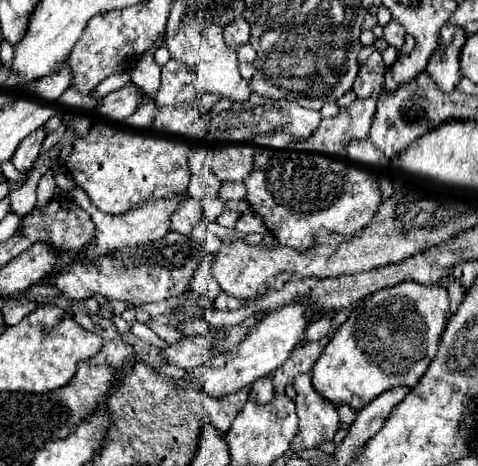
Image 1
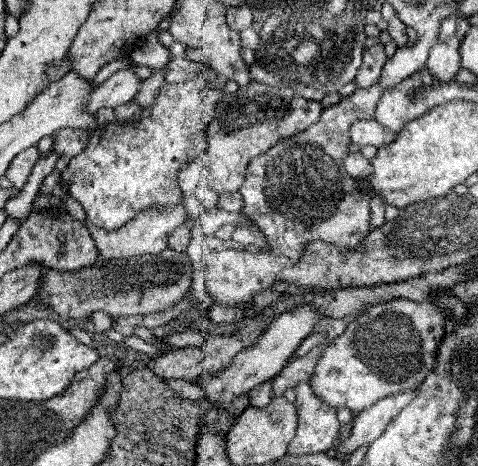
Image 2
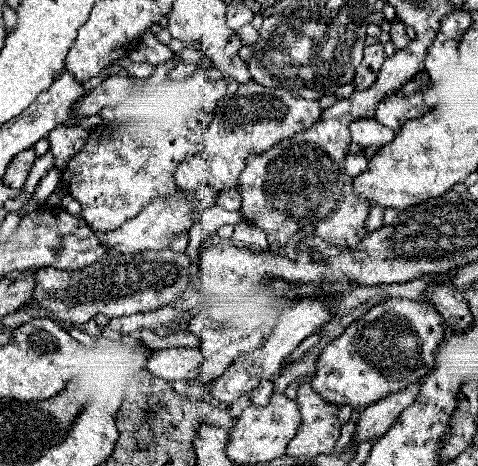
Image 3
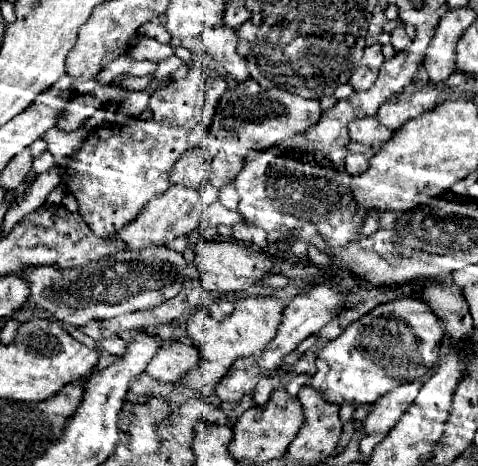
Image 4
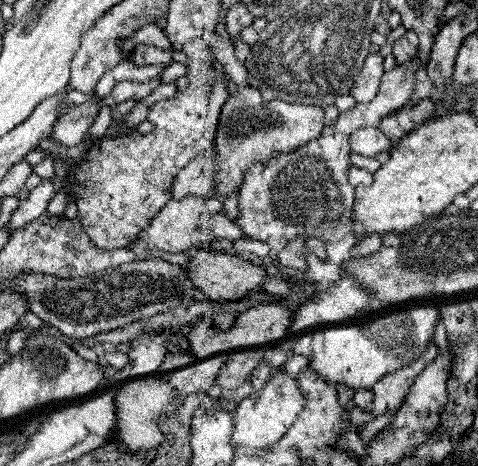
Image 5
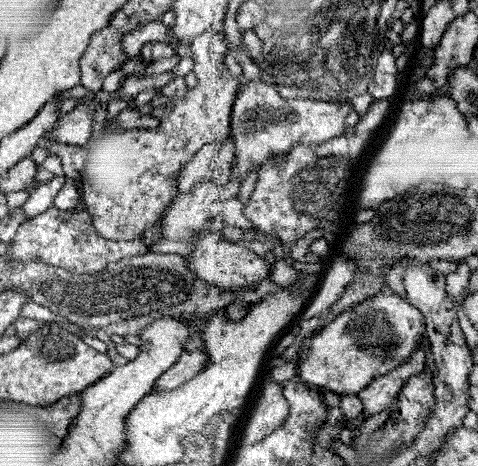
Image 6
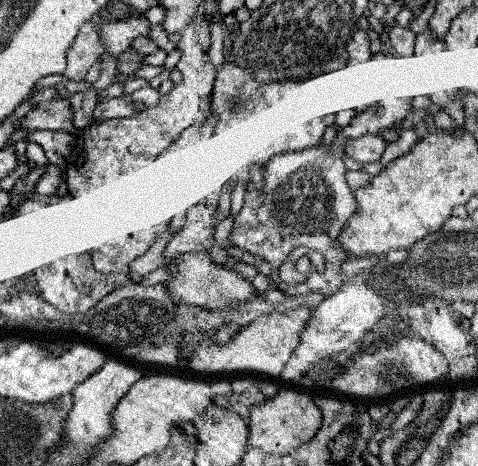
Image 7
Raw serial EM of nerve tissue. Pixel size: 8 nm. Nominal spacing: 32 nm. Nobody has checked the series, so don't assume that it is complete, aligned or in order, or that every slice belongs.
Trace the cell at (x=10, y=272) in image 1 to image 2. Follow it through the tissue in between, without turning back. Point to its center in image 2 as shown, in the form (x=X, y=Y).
(x=15, y=289)

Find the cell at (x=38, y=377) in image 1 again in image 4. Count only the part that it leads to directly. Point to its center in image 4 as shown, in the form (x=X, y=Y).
(x=44, y=357)

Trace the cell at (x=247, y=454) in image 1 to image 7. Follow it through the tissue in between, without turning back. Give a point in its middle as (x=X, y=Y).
(x=293, y=419)

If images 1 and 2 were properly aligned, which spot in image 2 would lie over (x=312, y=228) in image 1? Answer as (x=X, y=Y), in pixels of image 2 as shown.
(x=309, y=240)

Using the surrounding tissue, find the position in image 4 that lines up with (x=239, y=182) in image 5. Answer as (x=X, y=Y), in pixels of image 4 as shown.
(x=236, y=167)

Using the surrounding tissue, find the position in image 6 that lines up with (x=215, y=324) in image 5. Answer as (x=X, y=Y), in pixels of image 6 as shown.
(x=228, y=318)

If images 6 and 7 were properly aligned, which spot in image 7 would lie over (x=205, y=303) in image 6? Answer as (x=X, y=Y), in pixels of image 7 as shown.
(x=193, y=330)

